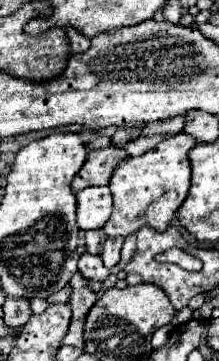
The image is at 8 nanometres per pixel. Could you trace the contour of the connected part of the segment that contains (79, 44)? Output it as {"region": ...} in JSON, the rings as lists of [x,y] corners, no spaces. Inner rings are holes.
{"region":[[[67,28],[67,36],[69,36],[71,52],[85,52],[85,48],[89,48],[89,38],[83,36],[77,28]]]}

